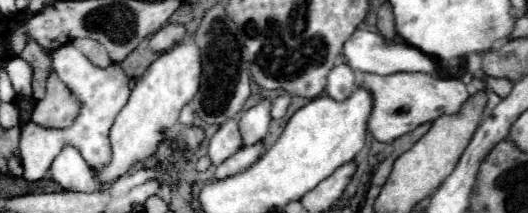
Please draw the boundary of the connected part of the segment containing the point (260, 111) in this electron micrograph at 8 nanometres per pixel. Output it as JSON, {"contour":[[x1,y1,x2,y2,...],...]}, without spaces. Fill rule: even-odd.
{"contour":[[264,99,258,105,254,105,252,109,242,113,242,117,238,121,238,127,240,127,240,133,242,133,244,145,256,143,258,139,262,139,268,133,268,125,272,121,270,109,272,109,272,101]]}

